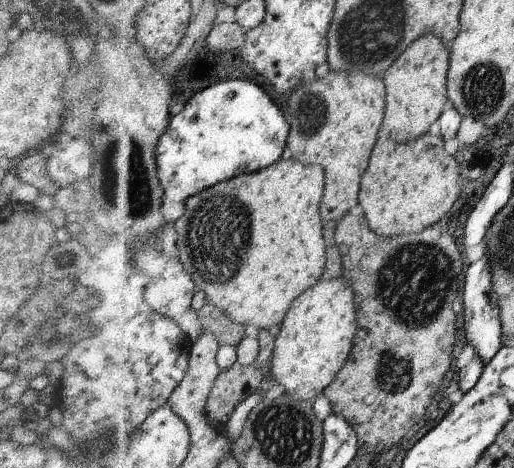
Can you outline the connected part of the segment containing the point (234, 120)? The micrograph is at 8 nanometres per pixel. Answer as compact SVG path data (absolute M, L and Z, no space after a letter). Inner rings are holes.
M230 80L196 94L186 110L173 117L157 148L165 198L186 202L222 180L272 167L283 160L292 128L288 116L254 82Z

